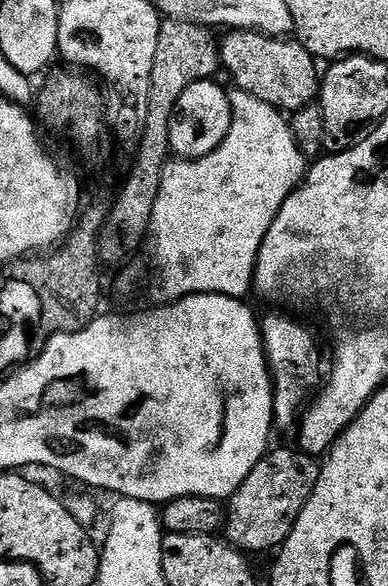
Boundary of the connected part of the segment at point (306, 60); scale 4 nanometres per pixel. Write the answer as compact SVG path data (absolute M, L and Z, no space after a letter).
M230 31L225 36L220 41L220 65L230 72L242 93L256 95L256 99L286 115L315 104L320 93L319 62L297 39L266 37L249 31Z

